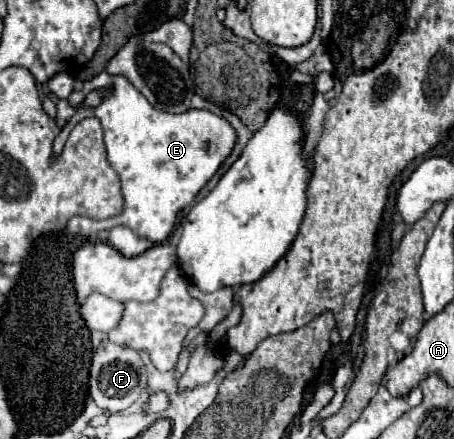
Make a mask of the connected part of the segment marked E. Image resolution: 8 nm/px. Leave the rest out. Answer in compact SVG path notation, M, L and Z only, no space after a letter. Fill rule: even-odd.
M100 72L92 80L84 82L82 90L74 90L68 96L68 102L78 108L84 102L86 92L96 88L112 88L112 94L102 100L98 108L82 108L66 122L54 140L52 158L62 152L68 140L68 132L72 132L80 120L96 116L104 128L108 162L118 172L122 182L124 210L122 214L106 220L72 216L66 224L66 230L72 236L80 234L88 238L100 230L110 230L122 224L132 228L136 234L160 244L170 236L176 224L176 214L194 200L198 190L228 158L236 142L236 132L224 118L208 110L188 110L184 114L160 112L152 108L148 100L144 100L144 96L140 96L140 92L136 92L136 88L124 76L110 76L108 72Z

